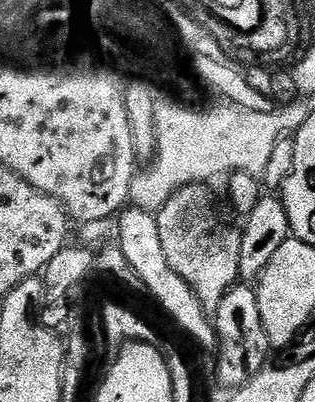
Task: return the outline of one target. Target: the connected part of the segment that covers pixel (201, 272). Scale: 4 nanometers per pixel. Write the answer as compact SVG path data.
M203 183L185 186L155 213L155 217L158 238L162 238L162 254L166 254L170 270L192 287L192 293L200 299L204 309L214 310L240 280L242 231L220 217L216 200L208 188L211 187Z

